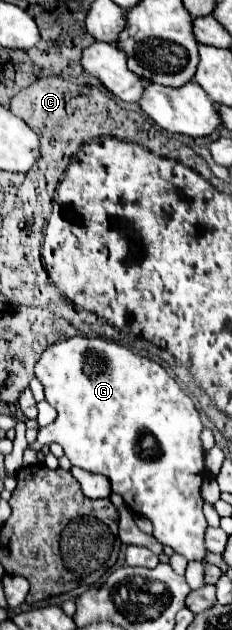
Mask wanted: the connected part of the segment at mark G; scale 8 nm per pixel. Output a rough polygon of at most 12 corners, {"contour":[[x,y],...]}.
{"contour":[[74,336],[36,364],[58,442],[204,562],[204,426],[154,360]]}

